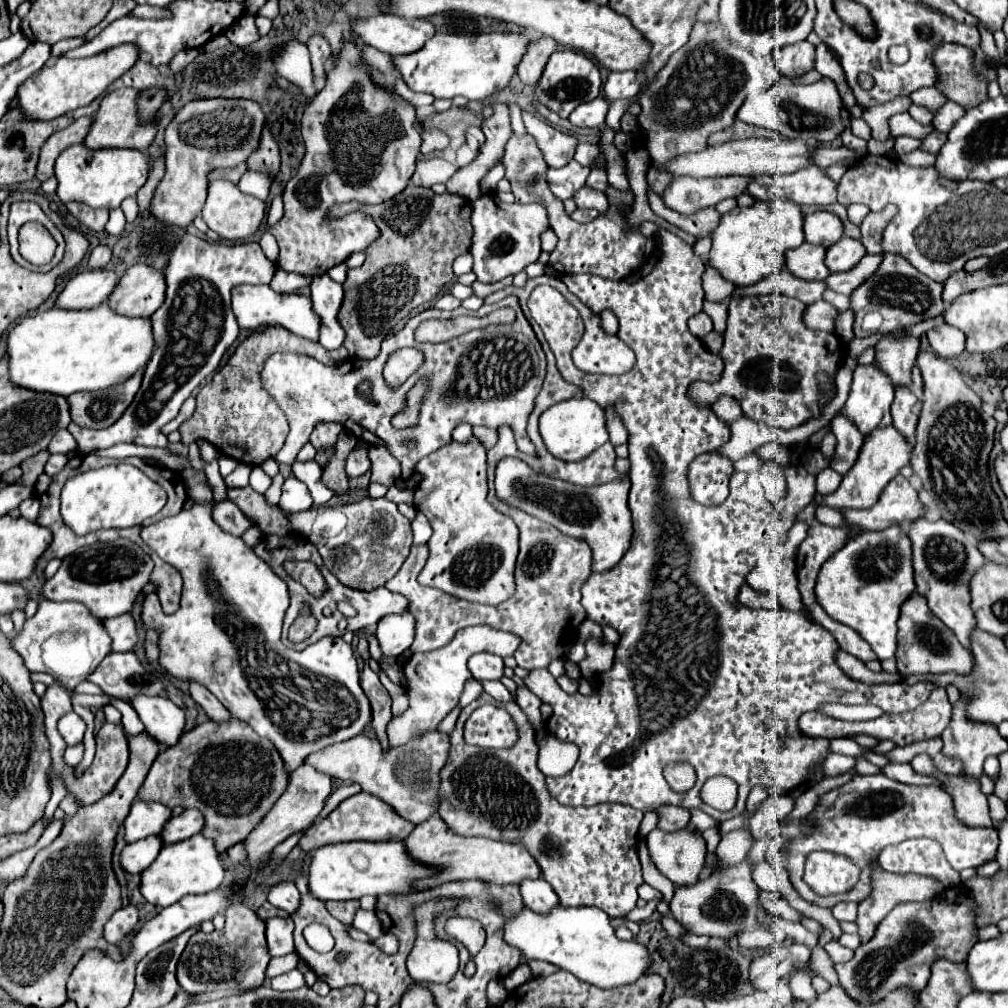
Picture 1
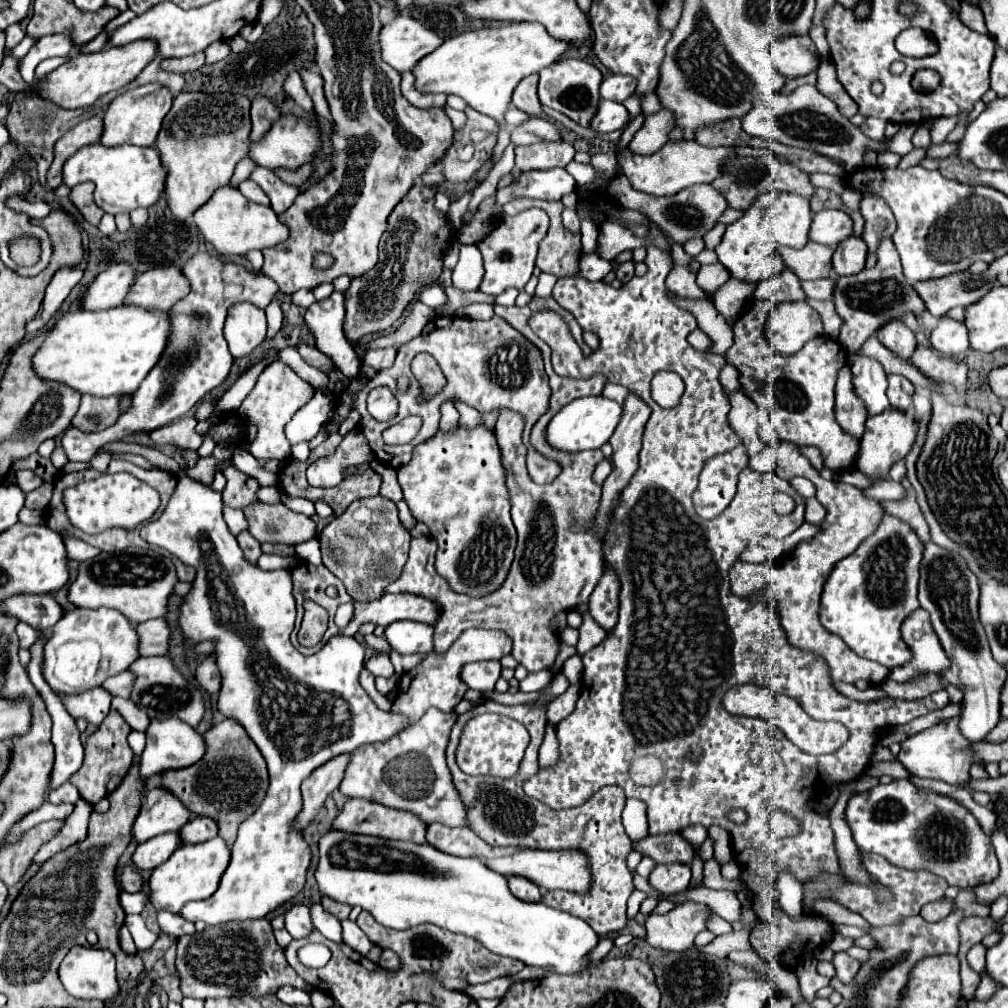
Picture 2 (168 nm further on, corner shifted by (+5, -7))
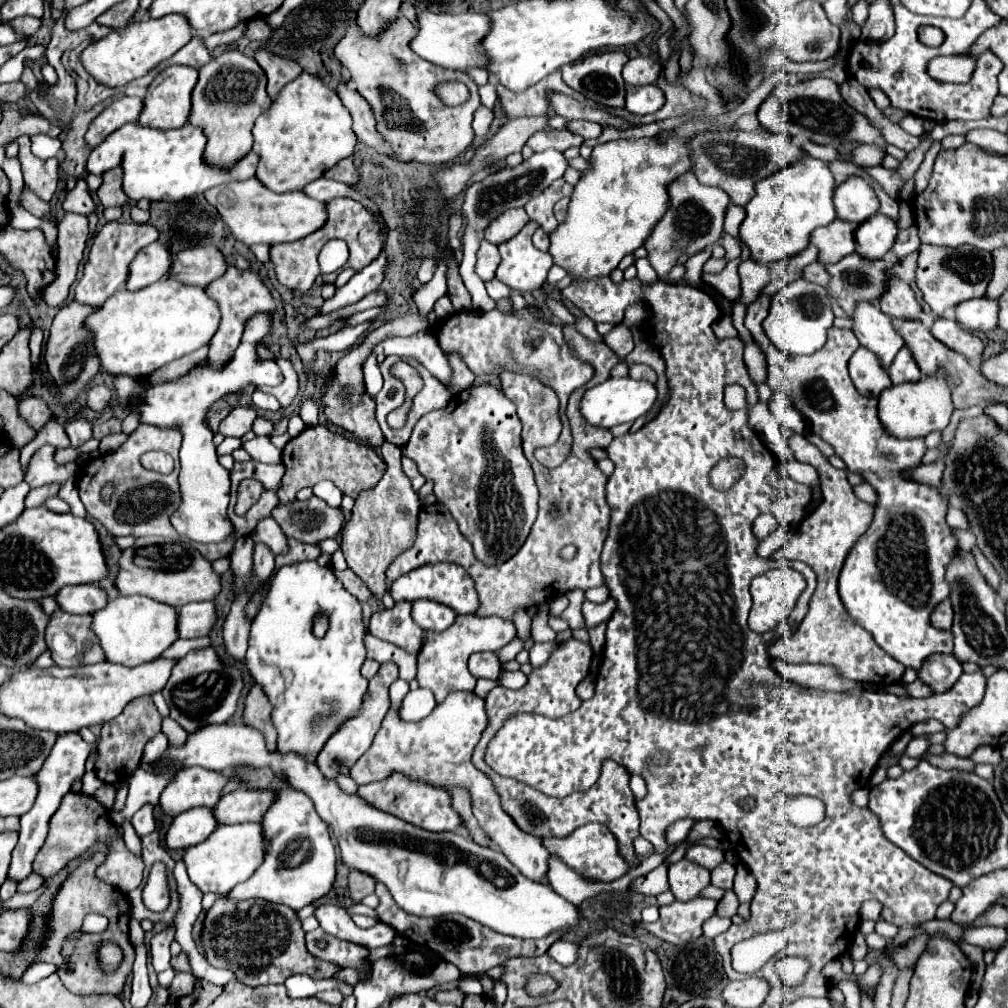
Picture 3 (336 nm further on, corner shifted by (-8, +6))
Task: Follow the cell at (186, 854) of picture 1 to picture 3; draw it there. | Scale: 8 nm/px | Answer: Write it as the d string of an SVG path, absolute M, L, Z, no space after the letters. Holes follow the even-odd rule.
M219 824L215 832L201 844L195 844L185 850L185 864L191 882L201 892L215 892L225 894L231 892L233 886L253 876L259 862L263 862L263 856L267 854L267 844L263 840L263 828L261 824L231 824L223 826Z

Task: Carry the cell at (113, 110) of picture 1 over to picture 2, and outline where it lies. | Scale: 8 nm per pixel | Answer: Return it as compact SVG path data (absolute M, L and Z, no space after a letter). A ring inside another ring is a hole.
M158 83L142 85L138 89L130 89L126 93L118 95L110 103L110 107L104 115L104 131L100 137L100 145L116 147L122 143L130 143L130 145L138 145L138 147L150 147L156 141L162 119L166 117L170 107L172 107L170 91Z

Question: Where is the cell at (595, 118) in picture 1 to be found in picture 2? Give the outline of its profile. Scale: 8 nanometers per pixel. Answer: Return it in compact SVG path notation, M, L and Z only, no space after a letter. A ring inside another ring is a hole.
M602 101L602 105L598 105L598 113L590 121L590 129L598 133L610 133L622 129L626 123L628 111L624 109L624 105L616 101Z

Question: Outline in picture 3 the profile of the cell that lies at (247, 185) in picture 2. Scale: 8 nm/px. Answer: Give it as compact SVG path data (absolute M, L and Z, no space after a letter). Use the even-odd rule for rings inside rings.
M301 72L281 88L269 110L265 110L252 130L252 151L259 155L257 178L273 192L301 192L311 180L321 178L339 160L351 156L357 146L353 120L337 92L321 78Z

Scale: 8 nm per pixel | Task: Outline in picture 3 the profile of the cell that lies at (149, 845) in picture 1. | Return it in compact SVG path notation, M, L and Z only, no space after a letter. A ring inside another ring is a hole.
M191 808L191 812L181 812L179 816L175 816L173 824L167 830L165 844L173 850L195 846L207 840L215 826L217 820L211 808Z

